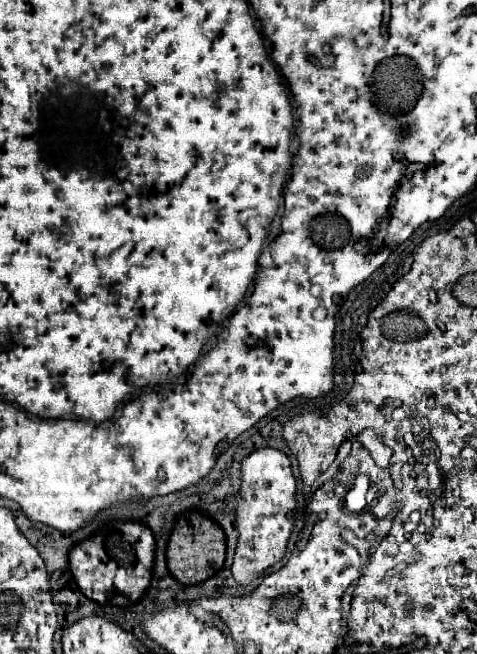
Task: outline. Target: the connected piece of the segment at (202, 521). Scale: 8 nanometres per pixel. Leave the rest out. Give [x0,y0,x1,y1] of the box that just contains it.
[167,510,225,586]

